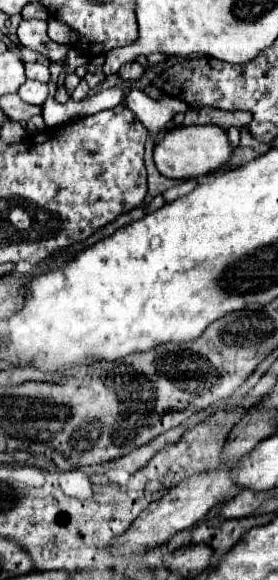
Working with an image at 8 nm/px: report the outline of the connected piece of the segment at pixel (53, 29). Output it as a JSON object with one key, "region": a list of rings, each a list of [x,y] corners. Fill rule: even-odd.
{"region":[[[48,20],[48,36],[50,40],[58,42],[58,44],[68,44],[72,46],[72,40],[76,40],[76,36],[72,36],[72,32],[68,32],[66,24],[60,24],[58,20]]]}

